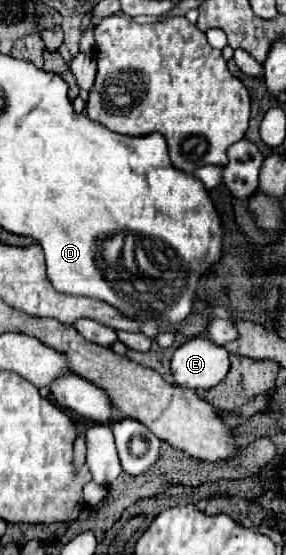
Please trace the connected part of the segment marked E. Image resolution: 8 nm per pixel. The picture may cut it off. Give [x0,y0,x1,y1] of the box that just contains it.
[171,336,229,388]

